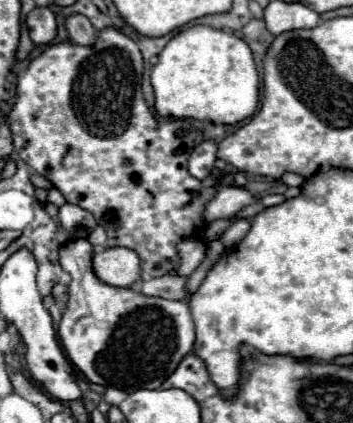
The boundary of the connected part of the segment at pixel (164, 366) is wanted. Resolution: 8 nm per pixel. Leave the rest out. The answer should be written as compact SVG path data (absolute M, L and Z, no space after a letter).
M237 219L213 243L209 243L205 261L193 271L187 281L187 295L179 301L161 297L143 297L133 289L121 289L101 283L91 265L93 247L87 239L67 241L59 251L61 267L71 275L69 301L59 323L59 341L73 365L91 381L105 387L117 387L125 393L139 389L159 389L161 383L177 369L181 359L191 353L195 327L189 313L189 299L201 285L215 257L227 247L237 245L249 231L251 219Z

